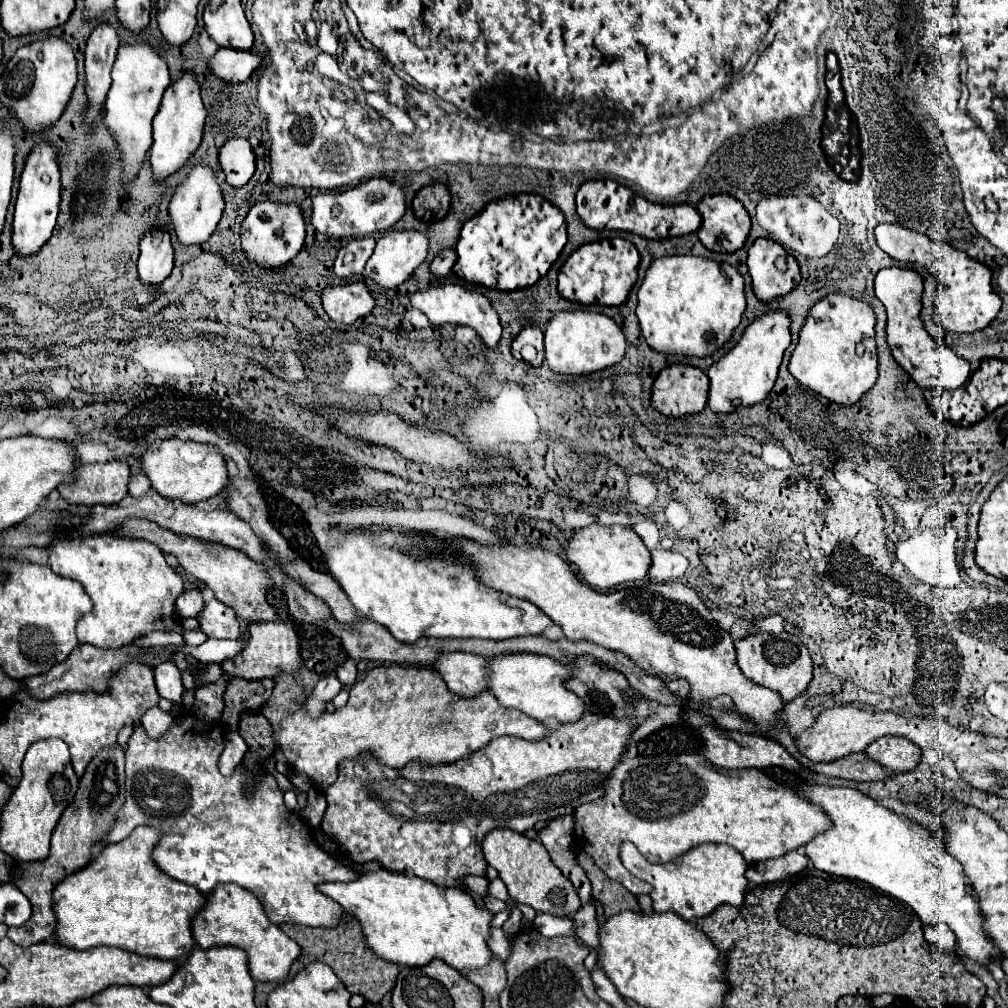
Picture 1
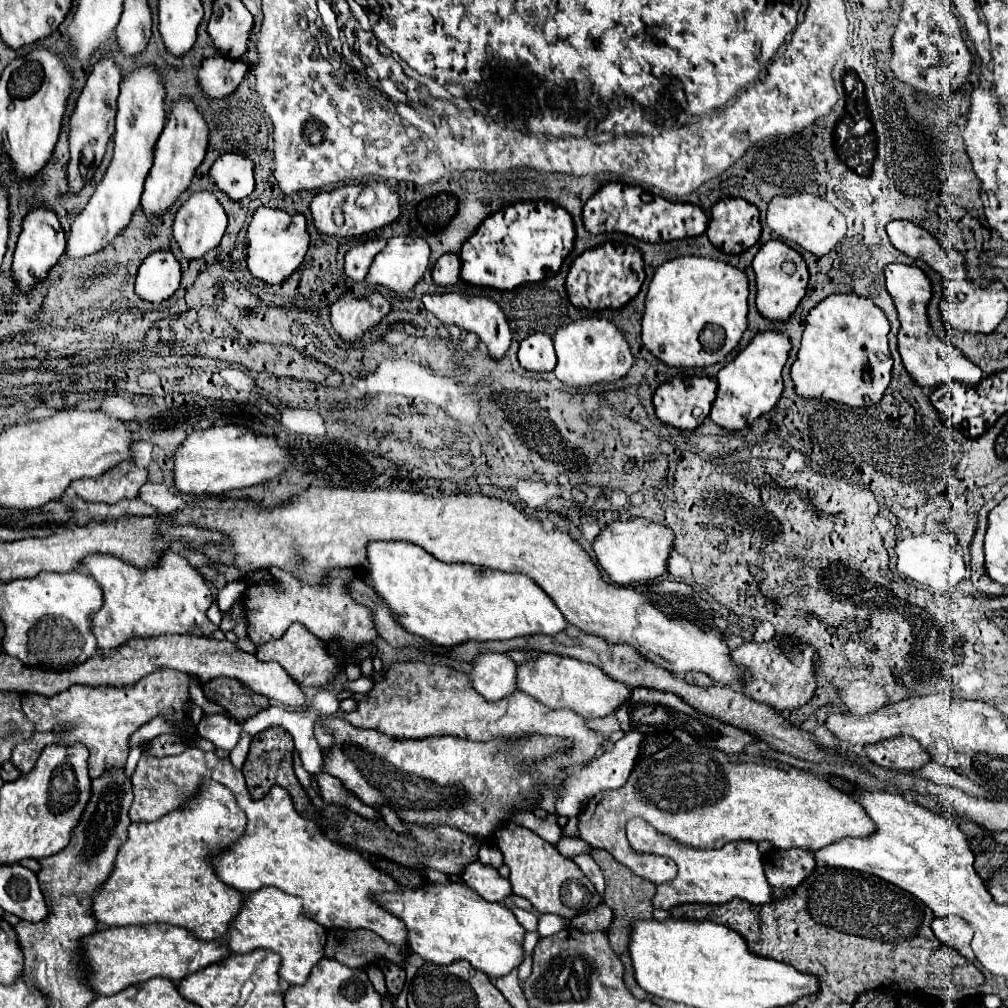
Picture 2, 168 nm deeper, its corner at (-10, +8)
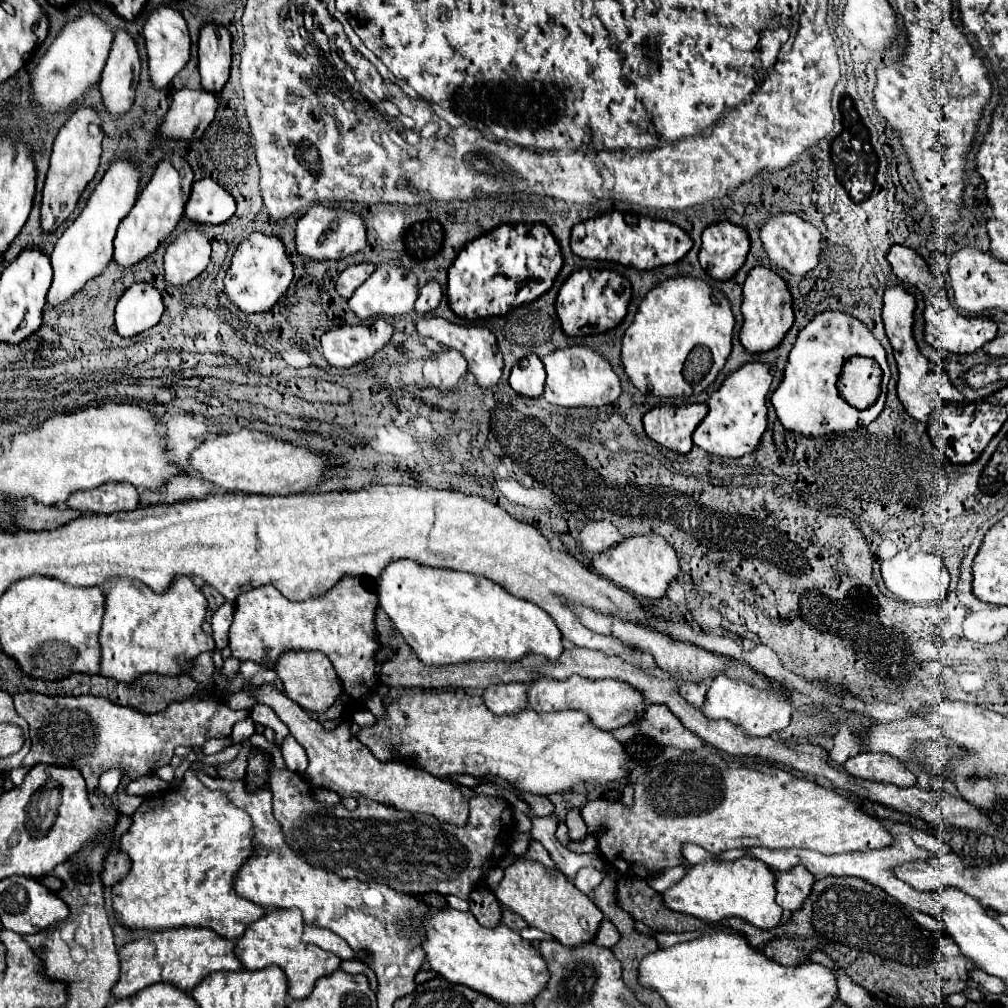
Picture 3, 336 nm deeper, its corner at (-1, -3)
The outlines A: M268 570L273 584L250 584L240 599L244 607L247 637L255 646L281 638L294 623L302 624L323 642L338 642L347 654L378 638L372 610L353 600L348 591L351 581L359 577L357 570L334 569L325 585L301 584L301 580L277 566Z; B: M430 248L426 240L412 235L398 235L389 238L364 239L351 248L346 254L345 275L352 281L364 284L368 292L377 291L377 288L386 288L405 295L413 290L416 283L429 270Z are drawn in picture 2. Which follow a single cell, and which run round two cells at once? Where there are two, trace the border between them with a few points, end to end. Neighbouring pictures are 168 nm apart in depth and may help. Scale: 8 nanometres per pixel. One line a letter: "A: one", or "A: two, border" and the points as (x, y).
A: one
B: two, border (387, 241), (371, 262), (367, 274), (362, 281), (363, 283)

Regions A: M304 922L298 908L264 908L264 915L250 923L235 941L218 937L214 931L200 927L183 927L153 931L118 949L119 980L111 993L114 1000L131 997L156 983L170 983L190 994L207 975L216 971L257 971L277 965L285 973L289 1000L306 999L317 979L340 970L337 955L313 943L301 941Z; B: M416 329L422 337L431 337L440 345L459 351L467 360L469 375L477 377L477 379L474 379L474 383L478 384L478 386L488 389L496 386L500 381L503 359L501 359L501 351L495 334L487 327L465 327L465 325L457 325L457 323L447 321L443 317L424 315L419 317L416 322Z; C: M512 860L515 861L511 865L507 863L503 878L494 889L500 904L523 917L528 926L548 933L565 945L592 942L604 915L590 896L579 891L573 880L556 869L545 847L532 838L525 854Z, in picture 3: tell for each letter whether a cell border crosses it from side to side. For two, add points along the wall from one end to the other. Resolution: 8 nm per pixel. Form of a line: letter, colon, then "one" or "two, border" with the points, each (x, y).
A: two, border (234, 941), (233, 954), (243, 968)
B: one
C: two, border (521, 856), (538, 862), (555, 868)

